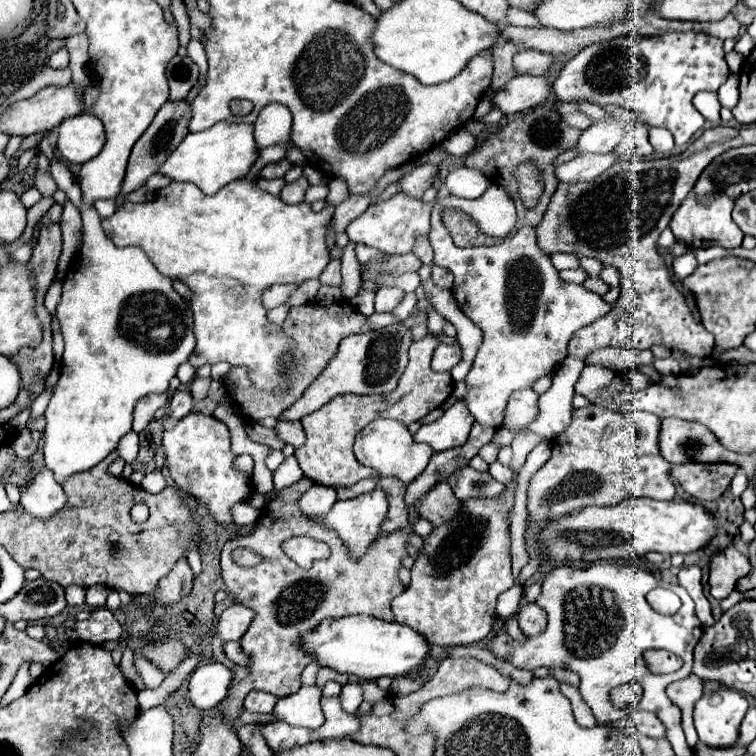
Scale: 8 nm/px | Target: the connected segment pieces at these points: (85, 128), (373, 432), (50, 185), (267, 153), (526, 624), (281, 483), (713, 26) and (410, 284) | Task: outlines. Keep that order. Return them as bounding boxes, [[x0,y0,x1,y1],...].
[[58,113,106,163],[354,419,434,483],[34,171,58,197],[247,145,287,180],[518,603,546,637],[274,455,304,489],[710,15,740,39],[380,273,420,293]]

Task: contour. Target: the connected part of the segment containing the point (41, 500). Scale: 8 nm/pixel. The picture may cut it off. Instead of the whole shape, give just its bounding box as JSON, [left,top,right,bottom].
[20,467,66,519]

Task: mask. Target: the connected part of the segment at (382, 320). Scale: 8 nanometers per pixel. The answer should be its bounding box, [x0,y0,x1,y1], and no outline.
[368,313,398,329]

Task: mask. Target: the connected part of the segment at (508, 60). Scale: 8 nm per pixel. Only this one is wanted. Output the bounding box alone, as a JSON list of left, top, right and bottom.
[492,43,522,89]

